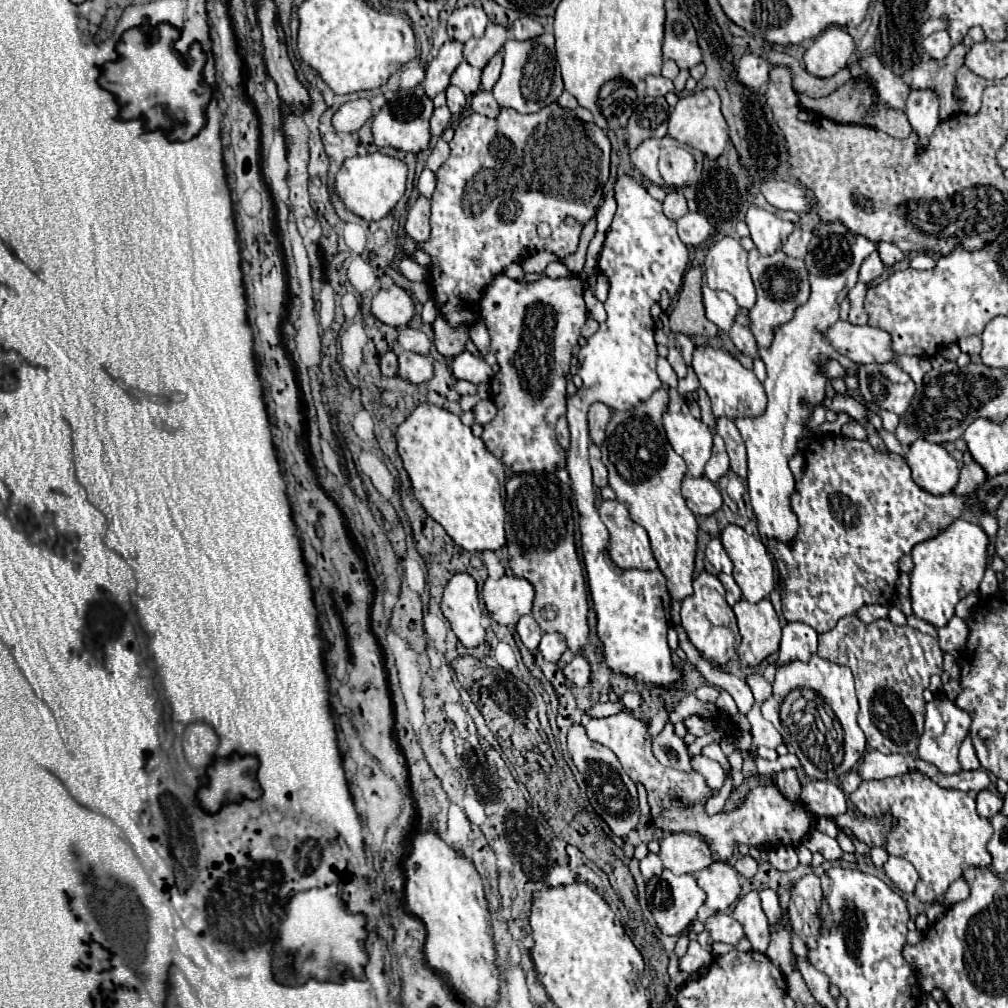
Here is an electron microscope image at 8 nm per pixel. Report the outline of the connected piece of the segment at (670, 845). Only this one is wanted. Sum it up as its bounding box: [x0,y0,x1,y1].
[658,832,713,874]

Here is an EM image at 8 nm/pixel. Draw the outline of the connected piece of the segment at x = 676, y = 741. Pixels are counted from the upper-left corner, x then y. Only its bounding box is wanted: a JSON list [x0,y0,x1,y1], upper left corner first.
[653,724,693,772]

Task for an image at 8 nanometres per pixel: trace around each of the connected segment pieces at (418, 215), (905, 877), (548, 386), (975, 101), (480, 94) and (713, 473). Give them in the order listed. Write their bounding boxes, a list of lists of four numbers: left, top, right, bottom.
[[405,196,431,242],[883,856,917,894],[481,276,587,474],[955,66,991,114],[471,90,499,118],[703,434,729,482]]

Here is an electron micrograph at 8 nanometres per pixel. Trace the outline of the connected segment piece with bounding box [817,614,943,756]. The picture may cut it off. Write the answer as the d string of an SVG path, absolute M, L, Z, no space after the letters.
M851 614L841 618L833 630L819 634L817 654L831 662L841 662L853 670L857 698L859 698L857 720L861 730L867 736L867 744L873 750L879 750L883 754L893 754L893 752L909 754L909 756L917 754L917 738L921 738L923 720L925 720L923 690L929 686L931 674L943 672L943 650L939 648L939 640L919 630L915 632L911 626L903 626L903 628L895 626L891 620L865 624L857 618L857 614Z

